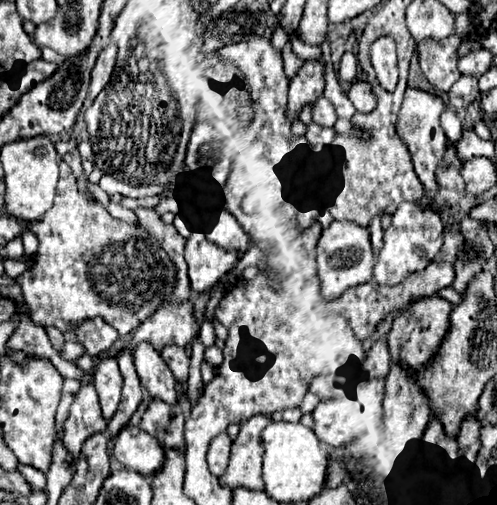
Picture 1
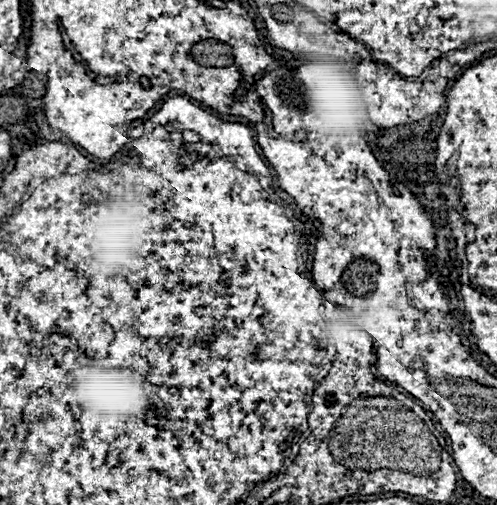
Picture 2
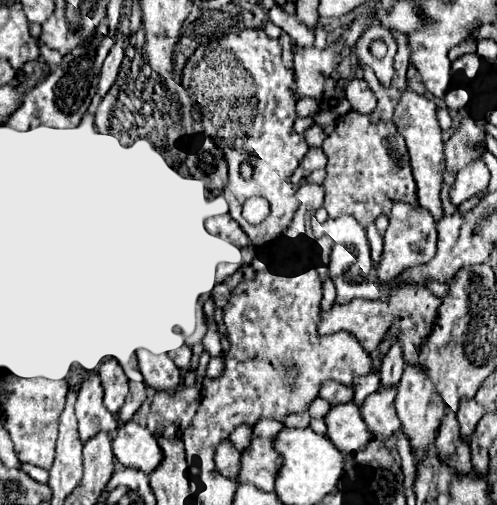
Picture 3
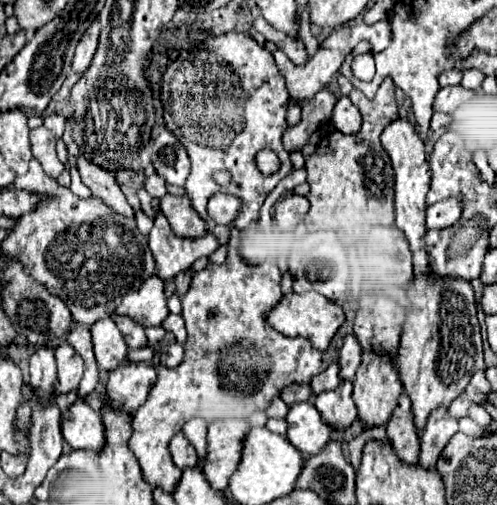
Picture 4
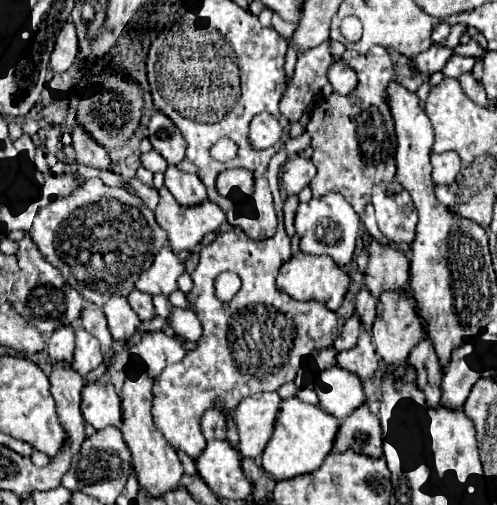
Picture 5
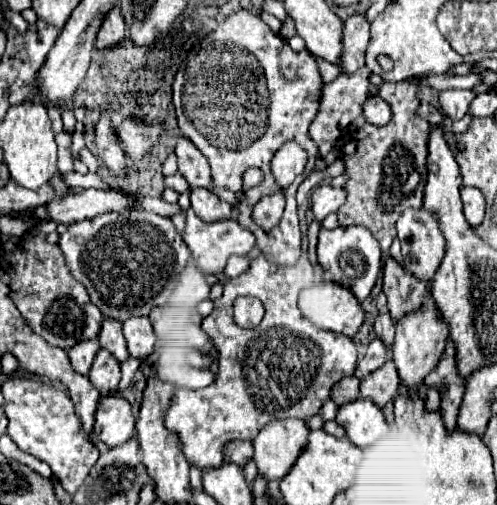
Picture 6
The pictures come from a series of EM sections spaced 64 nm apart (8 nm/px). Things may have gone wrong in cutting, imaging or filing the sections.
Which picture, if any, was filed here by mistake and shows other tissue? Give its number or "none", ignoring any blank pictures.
2

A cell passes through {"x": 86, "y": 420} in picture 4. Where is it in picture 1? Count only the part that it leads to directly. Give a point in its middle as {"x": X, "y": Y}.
{"x": 138, "y": 452}

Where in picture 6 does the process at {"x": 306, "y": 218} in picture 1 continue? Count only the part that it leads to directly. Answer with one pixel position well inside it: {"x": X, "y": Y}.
{"x": 327, "y": 200}

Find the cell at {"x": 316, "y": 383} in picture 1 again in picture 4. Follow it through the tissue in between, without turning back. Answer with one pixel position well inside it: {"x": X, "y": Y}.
{"x": 293, "y": 394}

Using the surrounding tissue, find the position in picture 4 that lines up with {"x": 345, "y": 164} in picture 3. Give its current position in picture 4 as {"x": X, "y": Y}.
{"x": 326, "y": 181}

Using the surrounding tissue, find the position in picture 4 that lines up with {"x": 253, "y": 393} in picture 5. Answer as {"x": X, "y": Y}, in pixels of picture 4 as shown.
{"x": 230, "y": 423}

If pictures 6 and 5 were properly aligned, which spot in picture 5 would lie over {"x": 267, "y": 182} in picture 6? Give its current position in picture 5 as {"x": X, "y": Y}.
{"x": 240, "y": 155}

